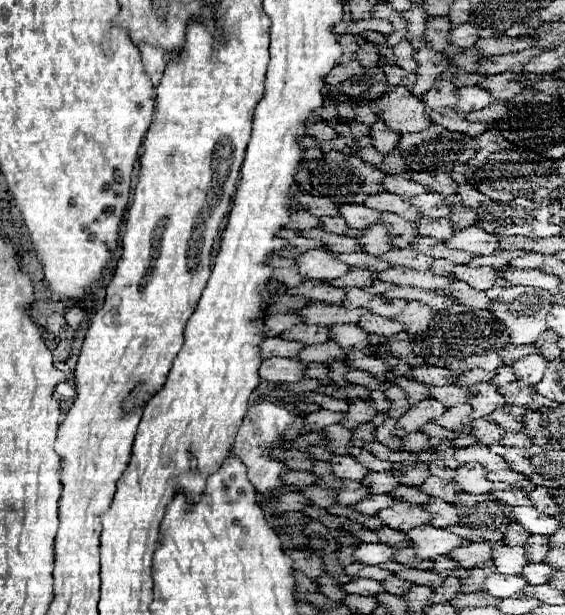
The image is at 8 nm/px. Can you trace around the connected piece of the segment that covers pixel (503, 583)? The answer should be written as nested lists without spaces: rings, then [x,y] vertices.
[[[494,573],[484,581],[484,591],[488,591],[494,597],[506,599],[506,597],[518,597],[528,587],[528,581],[522,577],[506,577],[502,573]]]

